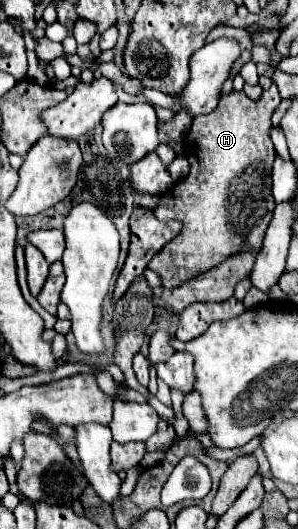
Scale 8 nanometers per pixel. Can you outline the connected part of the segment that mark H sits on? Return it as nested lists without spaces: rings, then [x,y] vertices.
[[[271,86],[267,92],[263,92],[259,102],[249,100],[243,92],[231,92],[221,96],[217,108],[211,114],[193,118],[193,124],[185,136],[185,156],[191,164],[189,174],[175,182],[173,188],[165,194],[165,200],[161,200],[153,214],[159,220],[179,220],[183,224],[177,238],[173,238],[151,262],[149,268],[159,274],[163,288],[171,290],[175,286],[181,286],[183,282],[199,276],[201,272],[207,272],[215,266],[219,266],[223,260],[231,258],[239,252],[259,252],[265,230],[271,222],[275,200],[271,194],[271,166],[275,160],[275,148],[269,142],[269,130],[271,130],[271,114],[279,106],[279,90]]]

